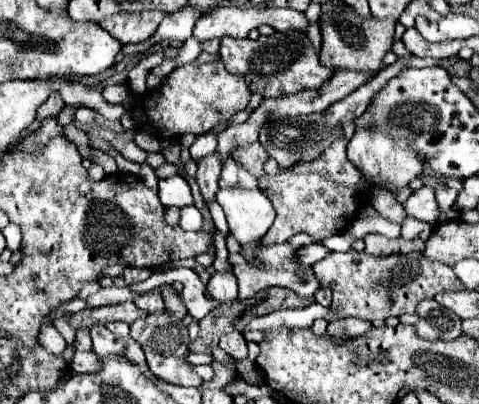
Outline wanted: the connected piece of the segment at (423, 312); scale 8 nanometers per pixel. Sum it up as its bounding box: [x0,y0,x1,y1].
[415,299,461,341]

